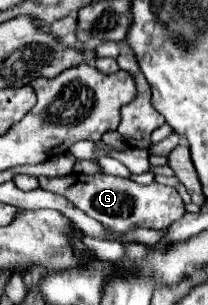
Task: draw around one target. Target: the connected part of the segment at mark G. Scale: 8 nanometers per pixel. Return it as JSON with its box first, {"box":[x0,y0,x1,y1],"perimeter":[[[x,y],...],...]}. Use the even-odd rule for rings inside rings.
{"box":[38,174,186,232],"perimeter":[[[68,174],[62,178],[38,178],[40,188],[56,192],[64,198],[68,198],[76,208],[86,212],[88,216],[102,222],[106,228],[112,228],[112,232],[130,232],[136,226],[142,228],[168,228],[176,220],[180,220],[186,214],[184,202],[176,188],[162,186],[162,184],[136,184],[128,178],[120,176],[84,176],[84,174]]]}

